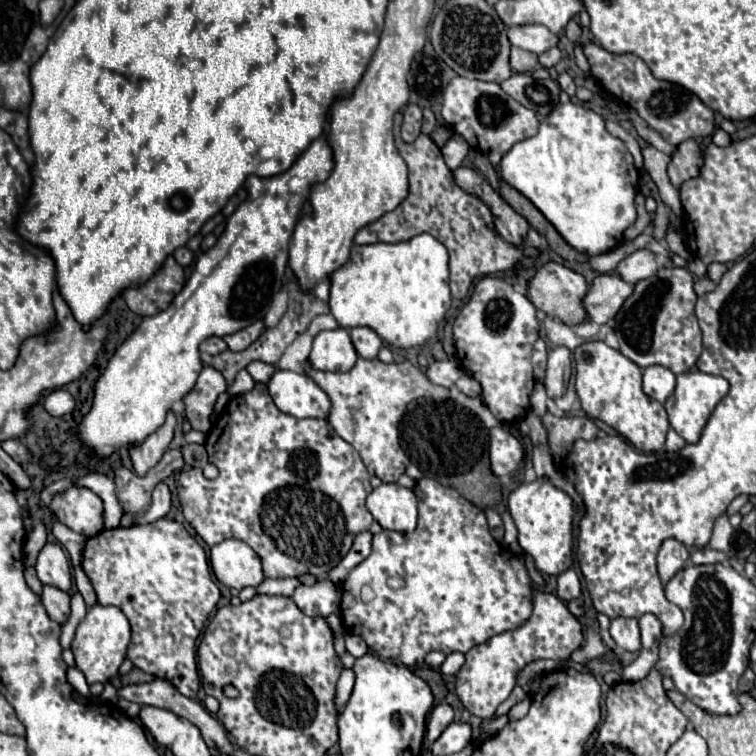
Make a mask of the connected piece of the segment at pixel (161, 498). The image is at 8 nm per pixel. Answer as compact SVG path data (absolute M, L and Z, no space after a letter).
M159 482L153 490L153 502L149 506L147 512L143 512L141 516L129 516L129 514L123 514L121 518L121 526L131 526L131 524L149 524L149 522L155 522L159 518L165 518L169 514L169 508L171 508L171 494L169 494L169 488L165 482Z

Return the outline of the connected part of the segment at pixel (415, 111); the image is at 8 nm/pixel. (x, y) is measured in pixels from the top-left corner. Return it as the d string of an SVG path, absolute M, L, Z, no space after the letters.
M409 104L403 112L403 126L401 126L401 138L405 142L413 142L421 134L421 108L417 104Z

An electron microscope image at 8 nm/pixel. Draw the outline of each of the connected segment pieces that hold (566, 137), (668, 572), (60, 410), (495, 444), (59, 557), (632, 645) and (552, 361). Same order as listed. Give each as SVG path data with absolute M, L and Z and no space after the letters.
M571 102L559 104L545 122L541 122L537 136L517 142L501 160L501 178L527 196L559 230L559 234L563 234L567 244L589 256L597 256L619 246L619 230L627 228L627 210L635 206L633 198L637 194L639 180L639 172L633 166L633 158L625 144L605 132L605 120L593 110Z
M665 540L657 554L657 570L663 584L667 584L687 562L689 550L679 540Z
M57 388L53 392L49 392L43 398L43 408L51 414L51 416L63 416L73 412L75 408L75 398L65 390L65 388Z
M495 426L489 430L489 458L493 474L505 476L519 466L523 458L523 446L503 426Z
M47 542L37 556L37 576L43 584L55 586L59 590L71 590L71 568L69 558L57 542Z
M615 618L611 622L611 638L617 642L617 646L629 652L641 650L637 618Z
M557 346L549 352L545 388L549 398L559 398L565 394L571 378L571 352L565 346Z

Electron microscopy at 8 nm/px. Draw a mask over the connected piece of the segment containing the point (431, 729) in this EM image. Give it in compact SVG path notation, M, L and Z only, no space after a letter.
M447 702L437 704L437 706L429 712L429 716L427 716L425 740L427 740L429 744L433 744L433 742L441 736L441 732L451 724L451 720L453 720L453 708L451 708Z

